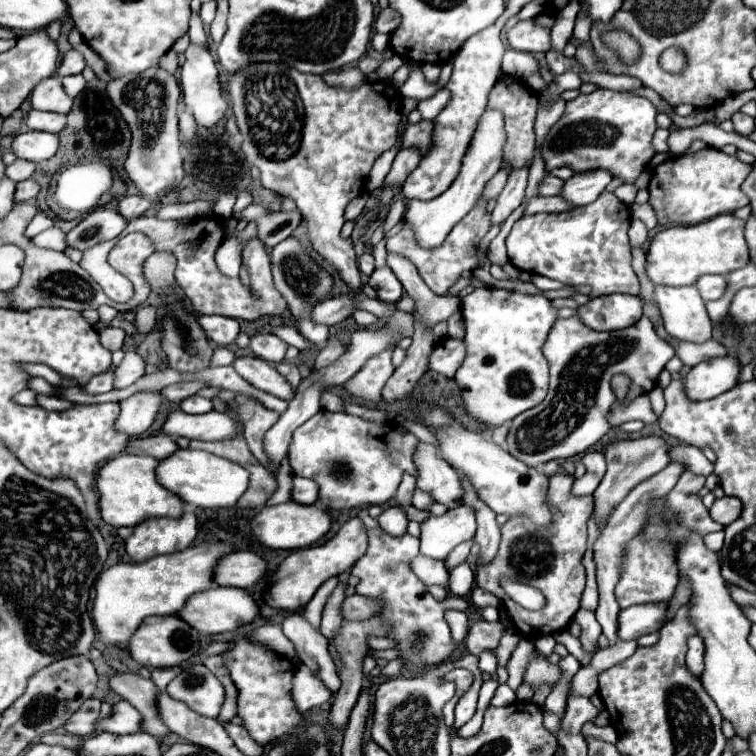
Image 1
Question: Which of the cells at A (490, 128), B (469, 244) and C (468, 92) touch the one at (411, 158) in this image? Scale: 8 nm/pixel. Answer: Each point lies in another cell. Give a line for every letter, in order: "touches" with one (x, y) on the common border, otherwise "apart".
A: apart
B: apart
C: touches (412, 169)

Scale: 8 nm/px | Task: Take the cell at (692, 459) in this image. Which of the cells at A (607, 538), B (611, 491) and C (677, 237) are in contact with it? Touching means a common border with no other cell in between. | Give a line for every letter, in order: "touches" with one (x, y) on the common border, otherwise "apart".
A: touches (681, 462)
B: touches (670, 454)
C: apart

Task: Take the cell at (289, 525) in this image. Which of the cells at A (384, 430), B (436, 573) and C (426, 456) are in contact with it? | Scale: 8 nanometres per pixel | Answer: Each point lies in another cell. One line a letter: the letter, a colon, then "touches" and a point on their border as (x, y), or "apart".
A: touches (325, 508)
B: apart
C: apart

